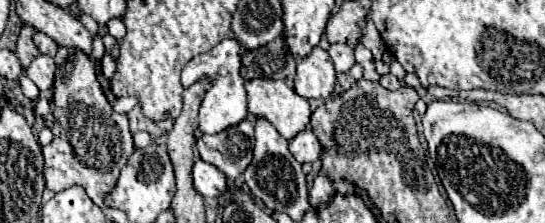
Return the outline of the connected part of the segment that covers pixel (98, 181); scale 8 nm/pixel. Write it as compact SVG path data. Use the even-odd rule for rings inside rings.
M61 48L55 56L55 64L53 142L43 148L45 186L53 194L67 190L69 186L81 186L97 206L103 206L117 184L125 162L135 150L129 120L123 114L113 112L105 94L101 94L95 66L83 52Z

